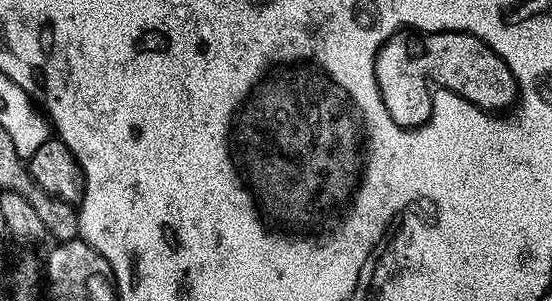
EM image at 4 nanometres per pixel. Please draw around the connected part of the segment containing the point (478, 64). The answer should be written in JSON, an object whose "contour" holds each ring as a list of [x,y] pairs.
{"contour":[[[404,29],[401,31],[396,31],[395,34],[390,35],[388,39],[381,45],[381,49],[377,53],[375,58],[375,76],[377,77],[377,85],[379,86],[379,96],[385,101],[385,109],[389,113],[389,117],[396,119],[400,127],[406,127],[408,129],[412,127],[419,127],[421,124],[428,122],[429,119],[429,107],[428,104],[423,104],[423,94],[427,91],[427,79],[432,79],[433,84],[438,85],[438,88],[449,90],[457,94],[457,96],[469,101],[475,107],[479,107],[488,113],[499,113],[501,109],[508,109],[516,102],[519,85],[515,81],[515,75],[511,70],[505,65],[505,61],[501,61],[501,57],[496,53],[493,48],[485,45],[480,38],[477,38],[473,34],[469,34],[463,31],[437,31],[434,33],[424,34],[422,37],[420,32],[414,29]]]}

